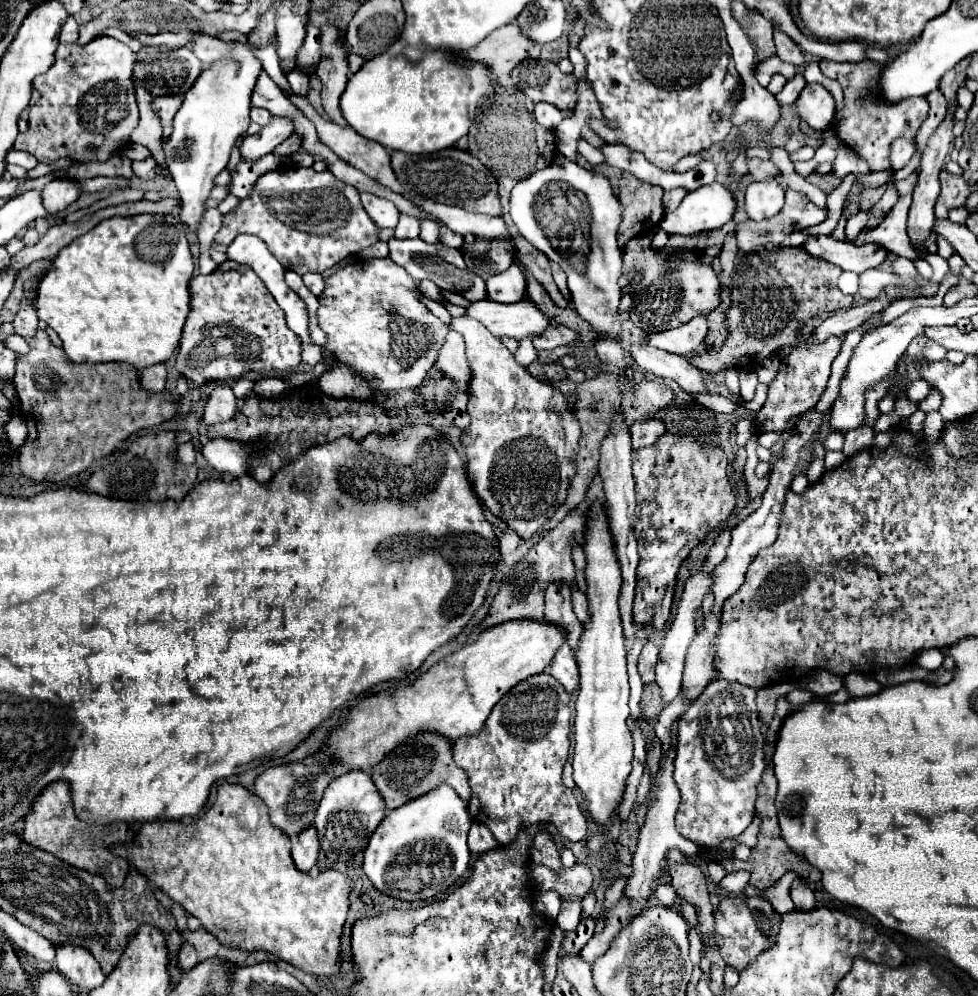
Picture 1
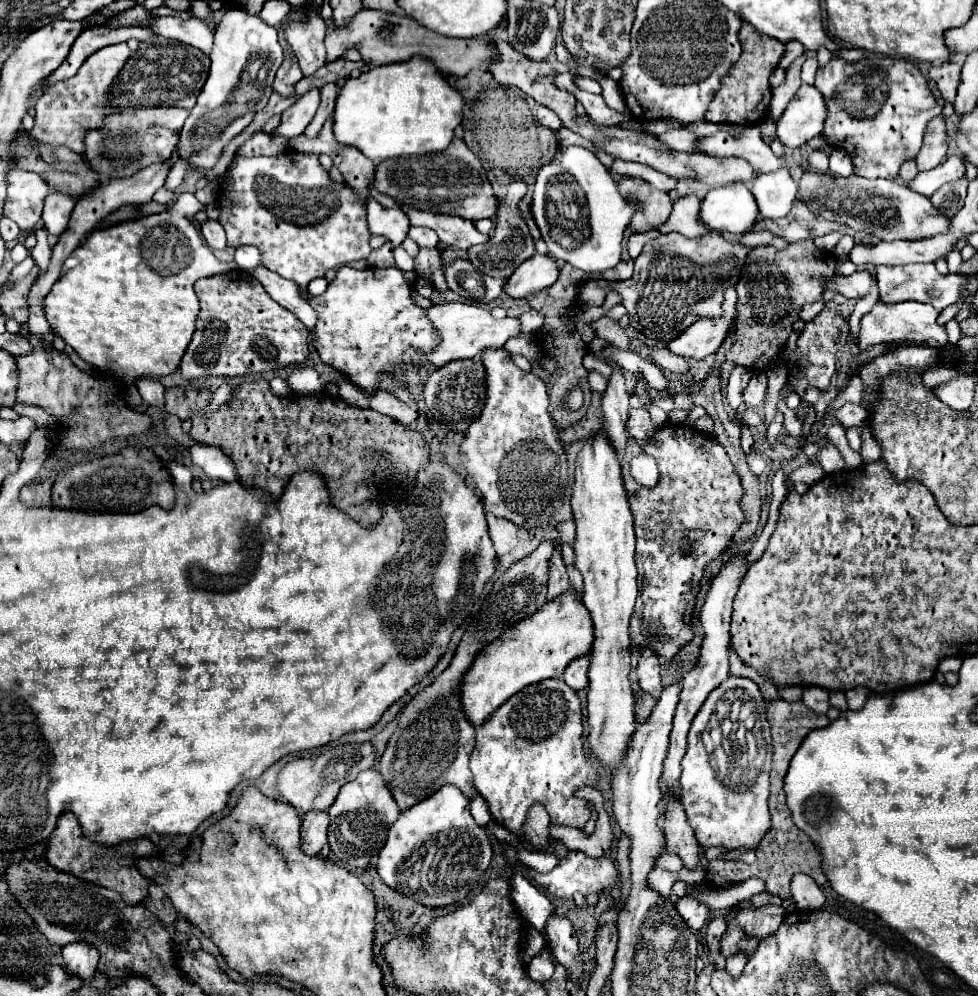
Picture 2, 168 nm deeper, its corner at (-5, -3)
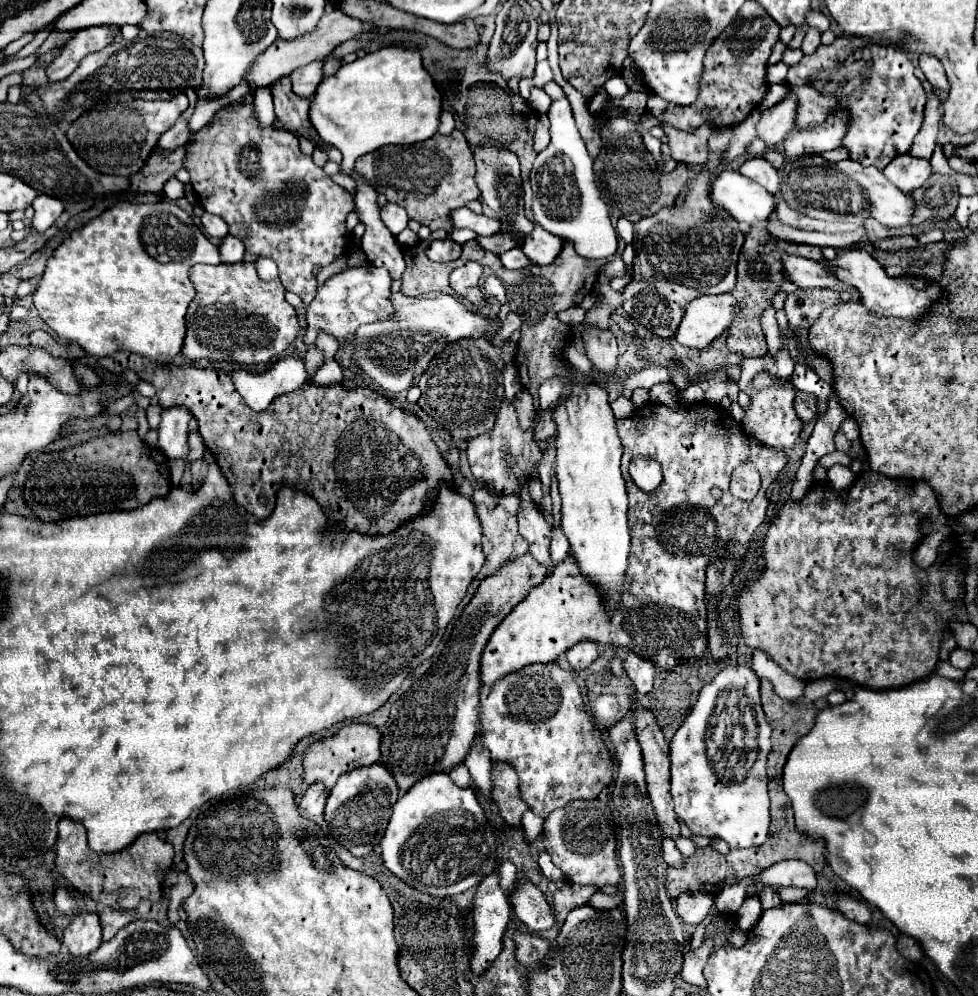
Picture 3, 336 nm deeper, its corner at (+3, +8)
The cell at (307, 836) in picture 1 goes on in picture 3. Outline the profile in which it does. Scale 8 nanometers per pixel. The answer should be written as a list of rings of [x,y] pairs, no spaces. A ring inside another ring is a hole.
[[[320,783],[310,785],[310,787],[304,791],[304,795],[302,795],[300,803],[298,803],[300,813],[304,813],[306,819],[316,819],[316,817],[320,817],[320,815],[324,813],[326,799],[328,799],[328,791],[324,789],[324,785],[320,785]]]

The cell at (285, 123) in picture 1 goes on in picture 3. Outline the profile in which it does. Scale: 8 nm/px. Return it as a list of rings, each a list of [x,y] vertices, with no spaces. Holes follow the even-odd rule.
[[[314,61],[314,63],[306,65],[306,67],[296,69],[296,71],[290,75],[294,93],[300,95],[300,97],[306,97],[306,99],[312,99],[316,87],[318,87],[318,83],[324,79],[322,67],[324,67],[322,61]]]

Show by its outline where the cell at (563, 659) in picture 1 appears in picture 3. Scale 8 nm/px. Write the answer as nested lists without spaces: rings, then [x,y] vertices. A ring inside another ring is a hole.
[[[582,641],[582,643],[576,643],[574,647],[570,647],[566,651],[566,661],[572,669],[580,671],[580,669],[586,669],[594,659],[598,657],[598,645],[594,641]]]

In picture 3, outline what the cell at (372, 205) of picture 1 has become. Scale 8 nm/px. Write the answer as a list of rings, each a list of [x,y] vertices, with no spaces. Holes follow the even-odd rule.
[[[386,203],[380,209],[380,217],[384,221],[384,225],[390,229],[392,235],[398,235],[400,231],[404,231],[408,227],[408,215],[404,211],[404,207],[396,205],[396,203]]]

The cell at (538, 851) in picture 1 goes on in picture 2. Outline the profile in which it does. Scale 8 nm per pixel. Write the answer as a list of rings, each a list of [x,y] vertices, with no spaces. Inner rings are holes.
[[[534,804],[524,824],[524,838],[530,840],[534,850],[544,850],[552,844],[550,838],[550,816],[542,804]]]

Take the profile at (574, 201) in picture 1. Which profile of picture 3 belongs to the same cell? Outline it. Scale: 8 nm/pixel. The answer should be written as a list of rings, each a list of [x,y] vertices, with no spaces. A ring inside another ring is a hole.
[[[566,97],[554,99],[550,109],[550,131],[552,141],[550,145],[536,155],[530,183],[534,191],[532,199],[532,215],[538,225],[542,225],[546,231],[570,239],[576,247],[576,253],[588,259],[598,257],[612,257],[616,253],[618,241],[616,231],[610,223],[610,209],[606,201],[600,197],[600,191],[596,187],[594,169],[592,169],[592,157],[586,151],[586,145],[576,129],[572,107]]]

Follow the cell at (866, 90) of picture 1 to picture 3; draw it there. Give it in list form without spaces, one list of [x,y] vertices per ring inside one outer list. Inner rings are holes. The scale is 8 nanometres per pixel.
[[[838,37],[832,45],[820,45],[812,55],[804,55],[798,65],[790,67],[786,81],[790,83],[798,99],[796,125],[802,129],[822,123],[836,107],[848,109],[852,113],[850,129],[842,145],[850,149],[850,159],[860,161],[860,165],[874,165],[878,169],[884,169],[894,157],[910,151],[912,141],[922,127],[926,91],[914,75],[914,65],[908,59],[908,53],[902,49],[884,47],[862,37]]]

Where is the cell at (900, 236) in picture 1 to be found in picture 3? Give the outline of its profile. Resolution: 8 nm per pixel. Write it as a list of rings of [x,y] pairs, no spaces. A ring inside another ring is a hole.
[[[927,80],[922,82],[922,85],[927,92],[924,123],[922,123],[920,133],[914,139],[914,147],[912,147],[910,155],[930,159],[936,139],[938,139],[938,129],[940,129],[940,99],[938,99],[938,95],[934,95],[933,87]]]

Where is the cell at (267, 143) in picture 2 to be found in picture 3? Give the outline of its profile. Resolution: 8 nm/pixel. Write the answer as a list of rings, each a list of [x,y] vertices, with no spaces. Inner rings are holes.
[[[270,87],[264,89],[256,89],[254,93],[254,107],[256,107],[256,117],[260,121],[260,125],[272,125],[276,115],[274,115],[274,101],[272,101],[272,91]]]

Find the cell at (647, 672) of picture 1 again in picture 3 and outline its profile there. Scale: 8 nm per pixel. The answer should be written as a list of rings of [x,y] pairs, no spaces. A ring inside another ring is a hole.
[[[628,651],[624,657],[624,671],[632,679],[638,693],[646,695],[652,691],[652,679],[654,679],[654,665],[650,661],[640,659],[636,653]]]

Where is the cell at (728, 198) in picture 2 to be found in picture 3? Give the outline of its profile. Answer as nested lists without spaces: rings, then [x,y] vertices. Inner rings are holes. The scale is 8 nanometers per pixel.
[[[724,169],[712,185],[714,207],[726,209],[740,223],[768,221],[776,209],[774,195],[738,171]]]

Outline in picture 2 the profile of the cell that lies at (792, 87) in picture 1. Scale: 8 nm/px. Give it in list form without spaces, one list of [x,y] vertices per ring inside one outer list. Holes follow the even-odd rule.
[[[808,56],[808,58],[806,58],[806,62],[802,64],[802,82],[804,82],[804,84],[814,84],[816,68],[818,68],[816,56]]]

